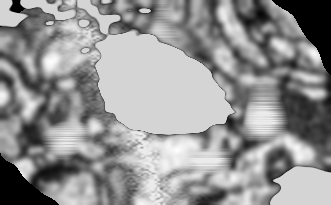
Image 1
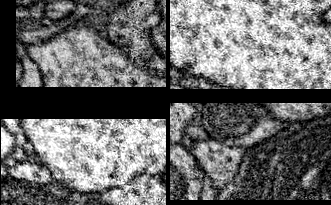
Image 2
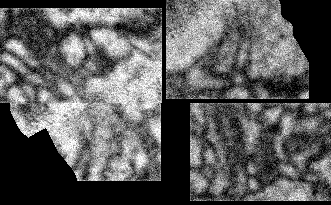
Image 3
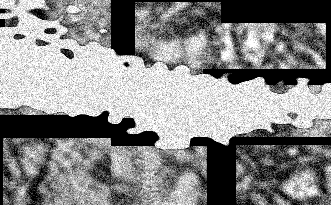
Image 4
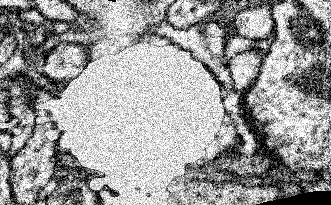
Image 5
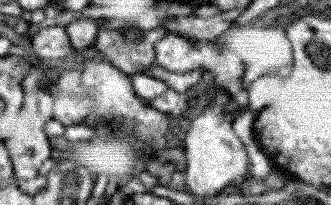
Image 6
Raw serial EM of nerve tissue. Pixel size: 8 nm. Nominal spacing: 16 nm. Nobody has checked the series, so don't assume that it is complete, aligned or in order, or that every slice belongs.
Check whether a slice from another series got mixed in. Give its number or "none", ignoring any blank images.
2

